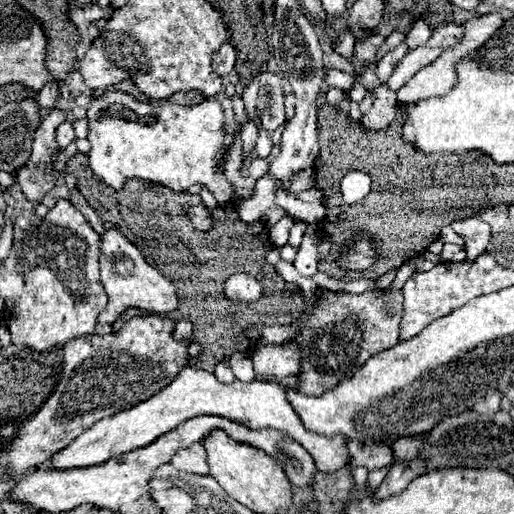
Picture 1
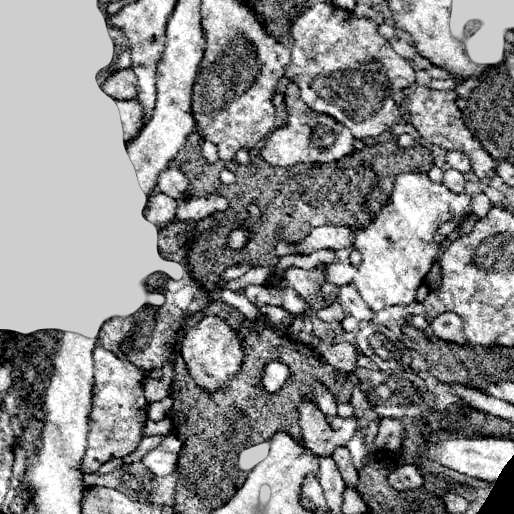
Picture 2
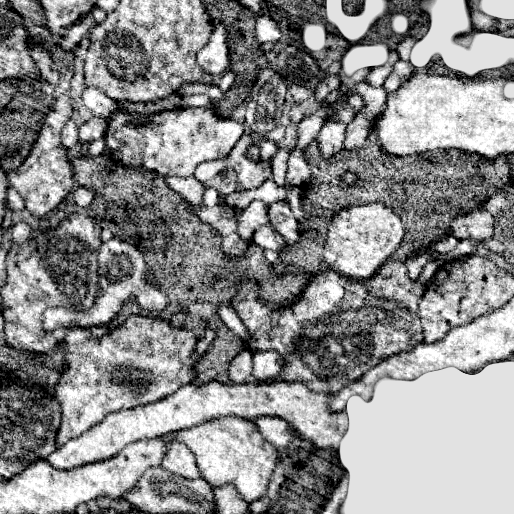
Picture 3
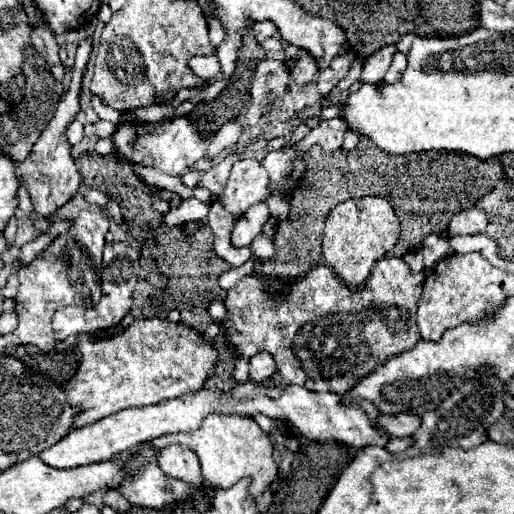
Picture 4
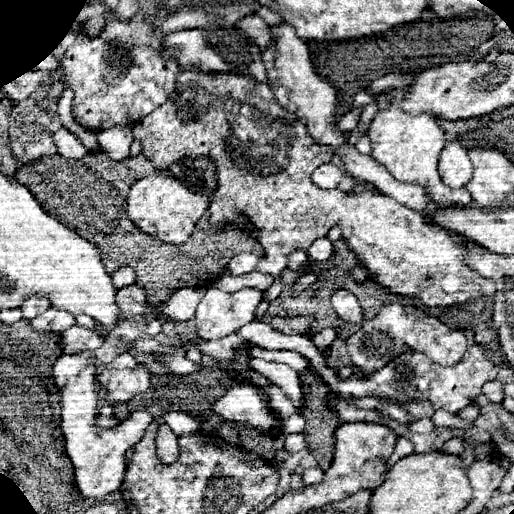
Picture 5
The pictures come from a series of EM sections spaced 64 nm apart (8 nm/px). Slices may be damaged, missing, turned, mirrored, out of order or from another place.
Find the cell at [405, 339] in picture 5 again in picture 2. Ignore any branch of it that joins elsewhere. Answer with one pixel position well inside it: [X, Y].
[307, 136]

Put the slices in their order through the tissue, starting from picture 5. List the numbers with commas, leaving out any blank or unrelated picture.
5, 4, 3, 2, 1

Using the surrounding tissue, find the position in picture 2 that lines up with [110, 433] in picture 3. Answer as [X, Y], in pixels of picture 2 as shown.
[187, 38]

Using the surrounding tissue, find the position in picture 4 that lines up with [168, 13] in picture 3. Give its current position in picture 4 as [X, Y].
[166, 21]

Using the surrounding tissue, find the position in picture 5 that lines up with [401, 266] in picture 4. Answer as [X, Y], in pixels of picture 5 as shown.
[151, 150]

